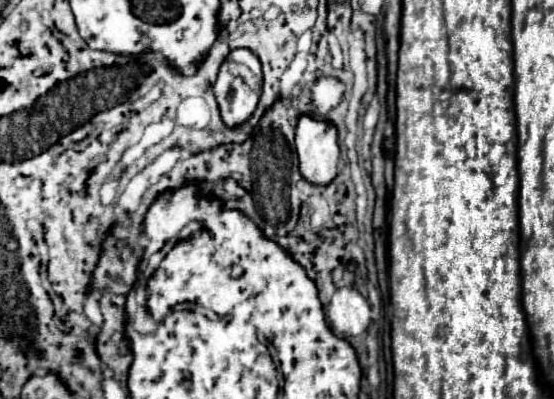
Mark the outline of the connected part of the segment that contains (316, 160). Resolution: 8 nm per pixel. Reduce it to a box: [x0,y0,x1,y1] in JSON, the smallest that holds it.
[295,114,339,184]

